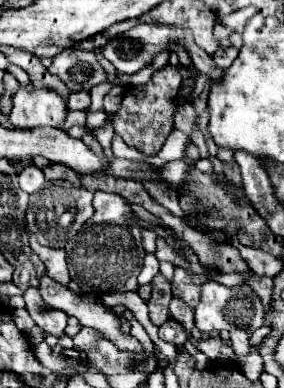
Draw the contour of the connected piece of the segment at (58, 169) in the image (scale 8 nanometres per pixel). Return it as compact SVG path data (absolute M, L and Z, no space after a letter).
M48 164L48 166L44 166L42 168L44 170L44 174L46 174L46 180L50 180L50 178L56 178L56 180L70 180L70 182L74 182L74 184L78 184L80 182L80 176L72 170L72 168L68 168L68 166L64 166L64 164Z

